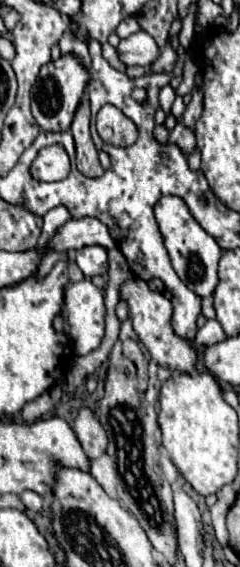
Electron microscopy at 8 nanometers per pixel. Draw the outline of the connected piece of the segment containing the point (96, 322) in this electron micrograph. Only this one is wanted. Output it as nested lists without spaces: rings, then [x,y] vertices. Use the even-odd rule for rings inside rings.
[[[91,278],[69,284],[65,292],[65,312],[73,352],[83,356],[95,350],[103,340],[105,304],[103,292],[91,282]]]

